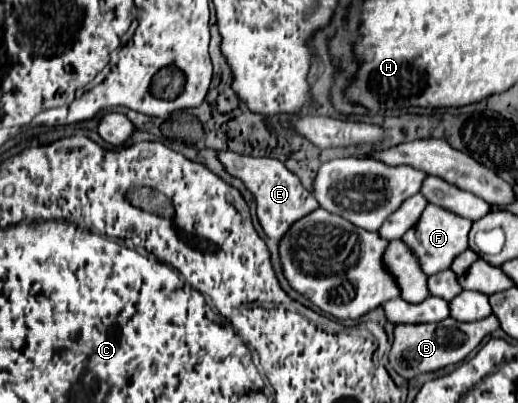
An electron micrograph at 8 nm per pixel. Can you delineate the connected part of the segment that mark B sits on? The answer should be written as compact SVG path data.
M494 315L474 321L474 323L460 323L460 321L448 317L440 323L396 325L394 327L394 343L390 349L390 365L404 379L412 379L422 373L434 373L446 365L454 365L454 363L464 361L478 347L478 343L486 335L496 331L498 327L500 325Z

